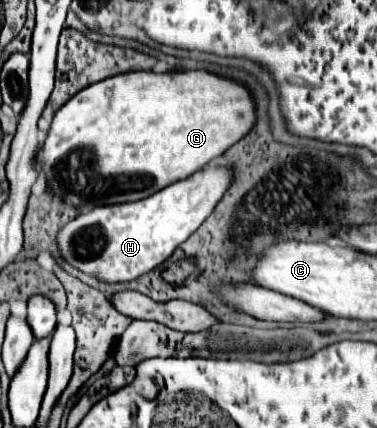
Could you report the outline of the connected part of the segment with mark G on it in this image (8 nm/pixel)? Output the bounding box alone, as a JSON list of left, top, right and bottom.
[37,70,255,206]

